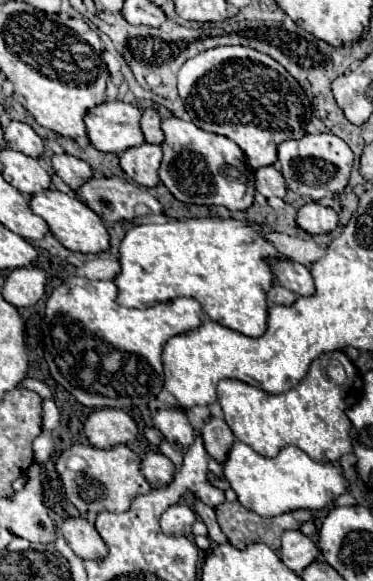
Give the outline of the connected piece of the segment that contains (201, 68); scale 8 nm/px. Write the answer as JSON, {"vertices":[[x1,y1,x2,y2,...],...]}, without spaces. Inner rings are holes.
{"vertices":[[219,46,187,60,179,70,179,96,191,116,191,122,205,132,233,140,245,152,245,160,251,168,275,164,277,146,285,140,303,138,305,126,311,120,311,100,305,96,299,82,277,60,247,46]]}

